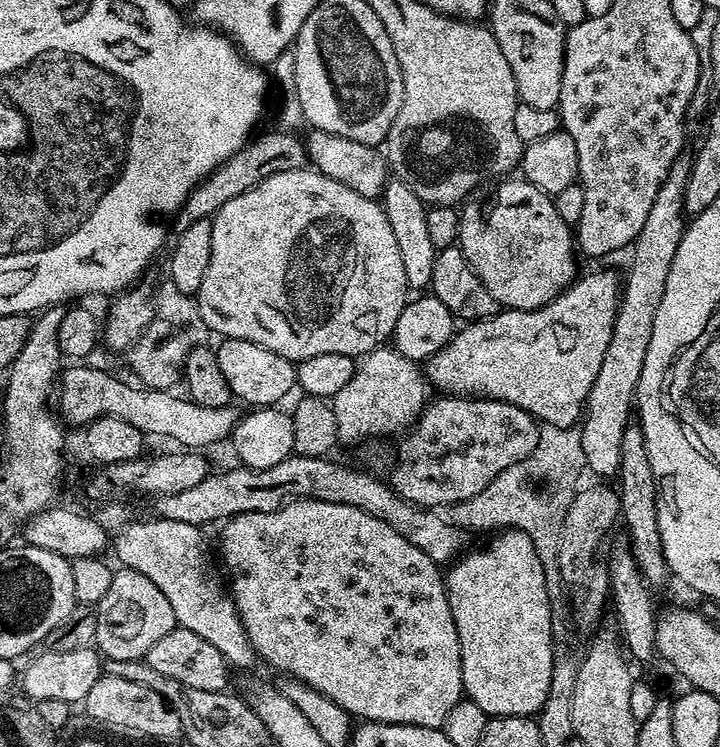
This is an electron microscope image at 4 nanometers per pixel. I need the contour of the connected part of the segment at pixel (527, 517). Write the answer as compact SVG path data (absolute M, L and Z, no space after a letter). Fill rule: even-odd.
M576 426L541 427L538 446L534 446L534 454L502 470L502 474L498 474L498 478L494 478L494 482L490 482L490 486L482 490L482 494L474 494L474 498L466 498L461 504L451 505L451 523L473 533L480 532L483 528L492 528L491 530L516 528L534 544L534 550L544 564L545 576L555 577L564 512L577 487L576 479L586 472L580 431L581 429ZM532 480L545 480L544 492L539 492L532 485Z

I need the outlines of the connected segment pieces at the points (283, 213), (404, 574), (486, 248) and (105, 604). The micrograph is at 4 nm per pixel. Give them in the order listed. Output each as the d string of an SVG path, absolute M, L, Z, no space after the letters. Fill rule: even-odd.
M305 166L274 174L258 182L258 186L238 194L238 198L230 198L230 202L217 208L211 222L210 266L206 266L206 278L202 278L202 286L194 293L202 322L206 322L209 333L216 335L217 332L217 337L220 338L245 340L258 346L266 346L266 350L274 350L274 354L282 354L282 358L293 362L314 358L314 354L346 354L353 358L363 358L391 337L398 322L398 314L402 314L404 305L410 299L410 289L406 282L406 270L402 270L402 254L398 254L398 241L390 230L390 222L386 222L383 207L377 201L362 198L362 194L354 194L350 186L342 186L342 182L326 178L322 173Z
M289 500L273 512L247 512L223 521L220 532L220 556L228 567L228 576L232 579L230 591L232 601L240 615L246 638L254 646L257 657L272 668L284 672L285 677L301 680L306 686L326 694L330 702L338 702L349 716L373 724L409 724L423 728L443 729L446 714L465 695L462 682L462 654L458 642L458 626L454 626L454 614L450 610L448 590L441 565L435 564L418 546L406 542L398 530L386 526L382 518L358 510L342 502L324 502L322 500Z
M523 178L512 179L505 179L495 185L497 188L492 200L484 200L479 204L475 200L476 198L472 198L459 209L460 239L458 247L464 251L466 262L470 262L474 274L478 274L478 278L484 283L486 290L490 290L497 305L503 306L505 309L534 310L541 308L543 304L548 304L573 280L577 279L578 252L574 247L573 229L566 222L562 222L562 218L558 218L555 199L546 195L542 190L538 190Z
M125 567L113 571L112 581L106 589L106 595L100 604L95 605L95 610L98 630L94 644L101 657L110 660L144 660L150 646L154 646L154 642L159 642L165 634L170 634L170 630L178 626L174 618L174 609L170 607L166 594L162 594L162 590L158 590L158 586L154 586L154 582L146 578L146 574L138 574L138 570Z

